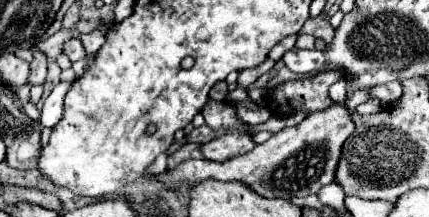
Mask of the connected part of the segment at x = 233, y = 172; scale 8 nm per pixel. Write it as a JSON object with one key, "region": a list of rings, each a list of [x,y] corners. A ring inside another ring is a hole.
{"region":[[[332,104],[328,110],[310,112],[310,116],[296,128],[284,128],[276,132],[270,140],[254,146],[248,154],[238,154],[228,162],[212,162],[204,158],[186,160],[174,170],[166,170],[158,178],[166,188],[180,188],[182,184],[192,188],[196,186],[196,182],[204,182],[210,178],[220,182],[244,182],[264,198],[304,198],[316,194],[322,186],[334,182],[342,144],[352,132],[354,124],[350,120],[350,110],[342,108],[340,104]]]}

